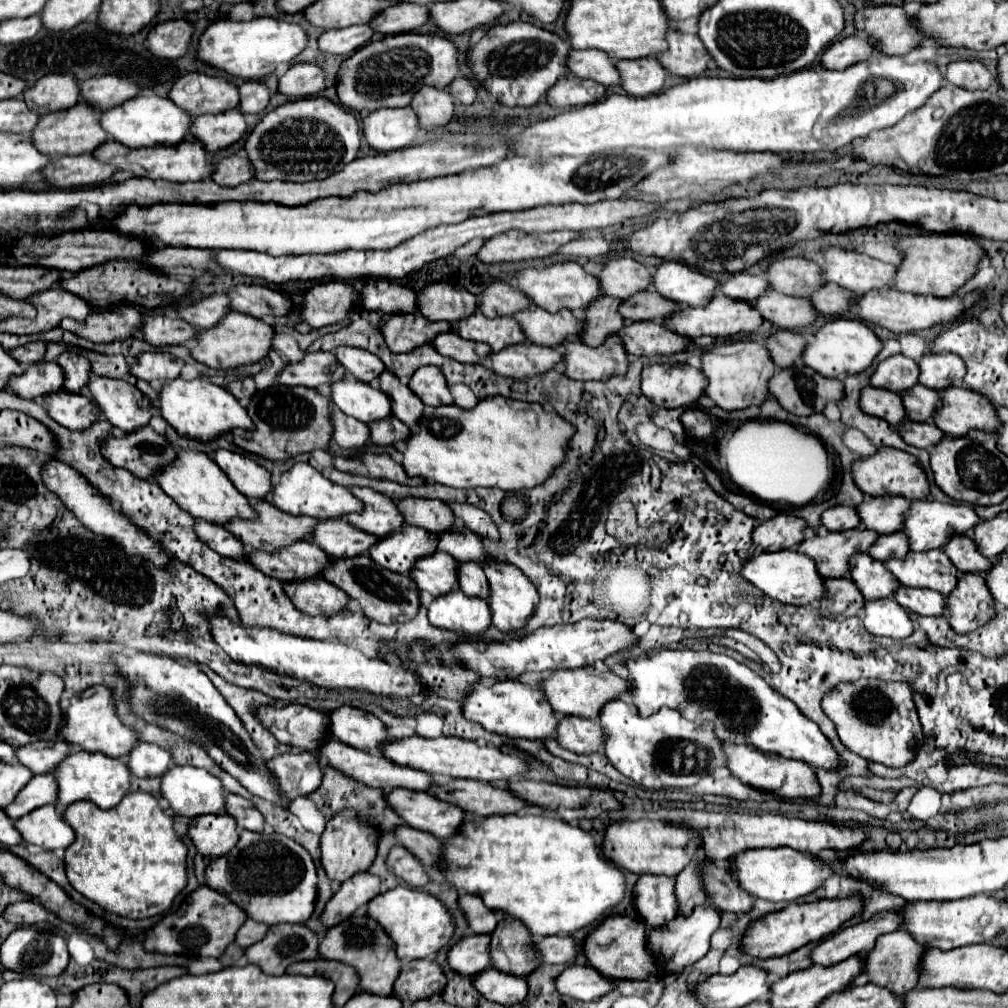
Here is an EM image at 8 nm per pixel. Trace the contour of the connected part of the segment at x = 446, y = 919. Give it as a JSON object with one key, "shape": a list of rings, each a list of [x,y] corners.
{"shape":[[[397,886],[393,890],[387,890],[385,894],[377,894],[367,904],[367,912],[377,920],[377,924],[381,924],[381,928],[385,928],[385,932],[393,936],[395,952],[401,962],[435,958],[437,950],[449,942],[455,928],[451,914],[435,896],[411,886]]]}

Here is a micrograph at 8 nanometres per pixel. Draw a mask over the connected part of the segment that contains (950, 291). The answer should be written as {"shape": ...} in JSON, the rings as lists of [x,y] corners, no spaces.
{"shape":[[[959,234],[903,238],[897,244],[897,248],[903,250],[905,260],[897,268],[893,286],[901,292],[931,294],[931,296],[939,296],[939,298],[947,298],[947,296],[957,294],[957,290],[973,278],[977,264],[985,256],[985,250],[977,244],[977,240],[965,238]]]}

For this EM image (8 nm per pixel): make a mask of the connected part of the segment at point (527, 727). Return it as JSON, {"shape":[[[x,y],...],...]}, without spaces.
{"shape":[[[483,680],[475,684],[475,690],[467,696],[463,710],[469,720],[479,722],[485,730],[509,738],[547,740],[553,738],[553,732],[557,730],[557,718],[545,700],[545,694],[537,686],[529,686],[519,680],[497,680],[493,684]]]}

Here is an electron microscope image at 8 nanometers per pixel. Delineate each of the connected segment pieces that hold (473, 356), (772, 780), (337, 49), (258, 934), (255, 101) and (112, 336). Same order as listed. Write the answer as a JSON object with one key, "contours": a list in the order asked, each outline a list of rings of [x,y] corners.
{"contours":[[[[455,332],[439,334],[433,340],[433,346],[443,356],[455,358],[457,362],[463,362],[463,364],[465,362],[467,364],[485,364],[485,360],[491,356],[491,348],[487,344],[473,342],[473,340],[465,340],[461,336],[457,336]]],[[[725,744],[723,746],[725,756],[727,756],[727,768],[731,770],[733,776],[737,776],[743,784],[749,784],[753,788],[759,790],[767,790],[773,792],[779,798],[805,798],[805,800],[817,800],[821,796],[821,786],[819,780],[815,776],[815,770],[801,762],[801,760],[789,760],[777,754],[769,754],[769,752],[761,752],[753,746],[747,744]]],[[[367,24],[349,26],[341,30],[327,30],[317,38],[319,50],[325,54],[351,54],[357,48],[365,46],[373,36],[373,30]]],[[[247,918],[247,920],[241,924],[239,934],[235,936],[235,944],[239,944],[241,948],[247,948],[247,946],[259,942],[259,940],[265,936],[267,928],[269,928],[267,924],[259,924],[259,922],[253,922],[251,918]]],[[[247,80],[247,82],[239,84],[239,92],[241,92],[239,108],[241,108],[241,112],[245,112],[245,116],[255,116],[265,110],[265,106],[269,102],[269,90],[263,82]]],[[[121,304],[109,312],[93,312],[93,318],[89,316],[83,322],[65,318],[61,322],[61,328],[69,330],[89,342],[107,344],[107,342],[133,338],[135,332],[141,328],[141,324],[143,324],[141,312],[131,304]]]]}

